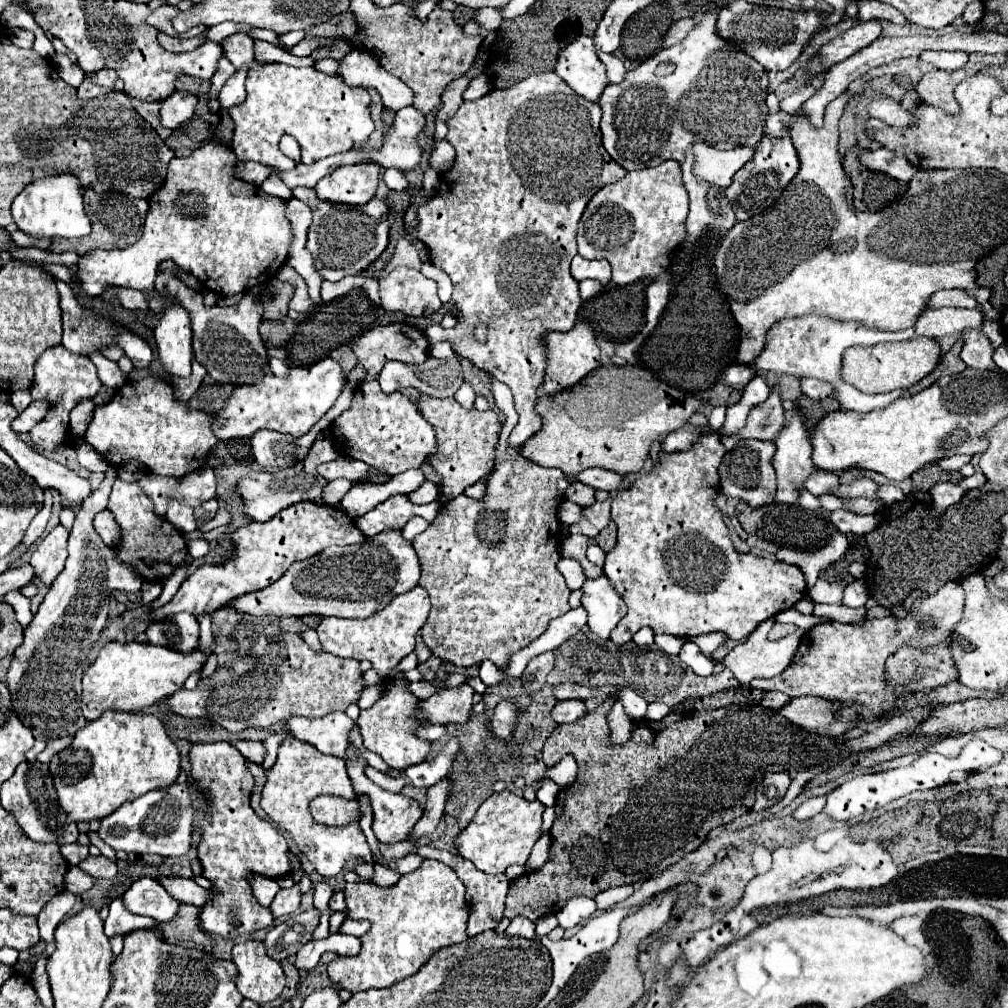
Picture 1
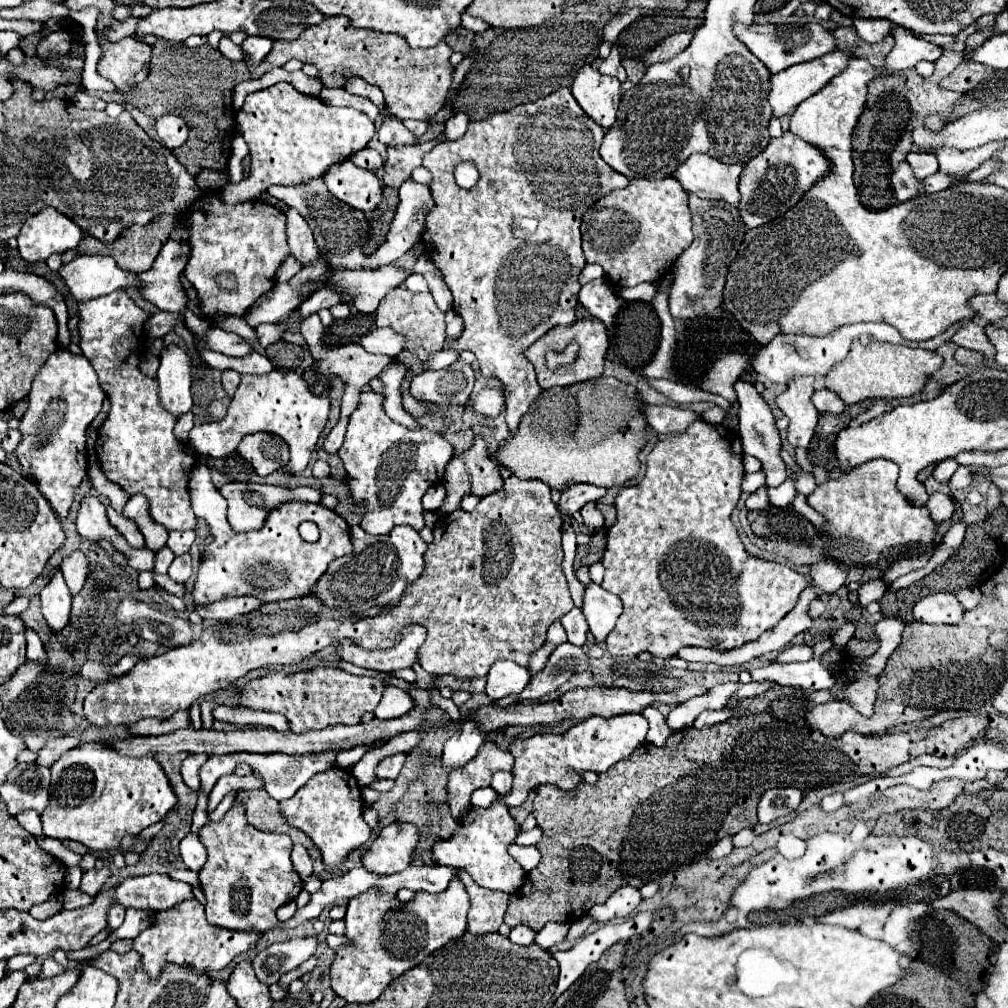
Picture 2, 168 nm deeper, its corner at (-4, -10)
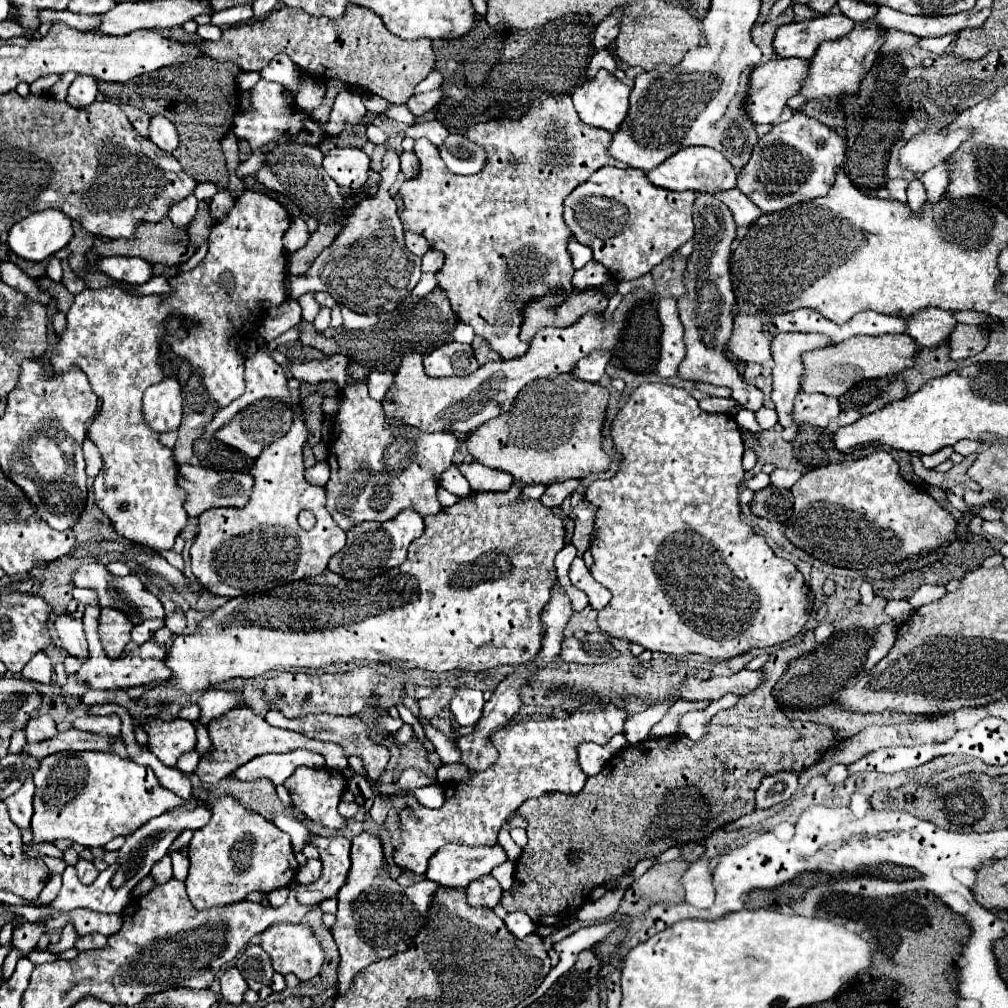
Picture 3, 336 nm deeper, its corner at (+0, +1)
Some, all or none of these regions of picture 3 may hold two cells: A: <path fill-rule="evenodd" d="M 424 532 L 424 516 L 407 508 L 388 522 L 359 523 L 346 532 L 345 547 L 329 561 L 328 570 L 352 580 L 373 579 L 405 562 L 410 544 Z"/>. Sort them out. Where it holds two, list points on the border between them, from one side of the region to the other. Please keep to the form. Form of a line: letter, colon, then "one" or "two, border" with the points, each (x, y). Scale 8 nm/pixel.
A: one

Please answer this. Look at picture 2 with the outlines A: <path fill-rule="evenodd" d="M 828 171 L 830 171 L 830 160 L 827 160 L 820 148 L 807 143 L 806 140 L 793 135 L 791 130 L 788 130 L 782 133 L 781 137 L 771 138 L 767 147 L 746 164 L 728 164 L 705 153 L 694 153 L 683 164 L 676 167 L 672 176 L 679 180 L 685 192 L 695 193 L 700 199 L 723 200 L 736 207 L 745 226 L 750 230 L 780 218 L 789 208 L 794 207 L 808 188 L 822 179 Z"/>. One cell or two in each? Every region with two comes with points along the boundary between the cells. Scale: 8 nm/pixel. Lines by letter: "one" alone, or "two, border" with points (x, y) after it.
A: two, border (744, 164), (737, 183), (739, 200), (736, 207)

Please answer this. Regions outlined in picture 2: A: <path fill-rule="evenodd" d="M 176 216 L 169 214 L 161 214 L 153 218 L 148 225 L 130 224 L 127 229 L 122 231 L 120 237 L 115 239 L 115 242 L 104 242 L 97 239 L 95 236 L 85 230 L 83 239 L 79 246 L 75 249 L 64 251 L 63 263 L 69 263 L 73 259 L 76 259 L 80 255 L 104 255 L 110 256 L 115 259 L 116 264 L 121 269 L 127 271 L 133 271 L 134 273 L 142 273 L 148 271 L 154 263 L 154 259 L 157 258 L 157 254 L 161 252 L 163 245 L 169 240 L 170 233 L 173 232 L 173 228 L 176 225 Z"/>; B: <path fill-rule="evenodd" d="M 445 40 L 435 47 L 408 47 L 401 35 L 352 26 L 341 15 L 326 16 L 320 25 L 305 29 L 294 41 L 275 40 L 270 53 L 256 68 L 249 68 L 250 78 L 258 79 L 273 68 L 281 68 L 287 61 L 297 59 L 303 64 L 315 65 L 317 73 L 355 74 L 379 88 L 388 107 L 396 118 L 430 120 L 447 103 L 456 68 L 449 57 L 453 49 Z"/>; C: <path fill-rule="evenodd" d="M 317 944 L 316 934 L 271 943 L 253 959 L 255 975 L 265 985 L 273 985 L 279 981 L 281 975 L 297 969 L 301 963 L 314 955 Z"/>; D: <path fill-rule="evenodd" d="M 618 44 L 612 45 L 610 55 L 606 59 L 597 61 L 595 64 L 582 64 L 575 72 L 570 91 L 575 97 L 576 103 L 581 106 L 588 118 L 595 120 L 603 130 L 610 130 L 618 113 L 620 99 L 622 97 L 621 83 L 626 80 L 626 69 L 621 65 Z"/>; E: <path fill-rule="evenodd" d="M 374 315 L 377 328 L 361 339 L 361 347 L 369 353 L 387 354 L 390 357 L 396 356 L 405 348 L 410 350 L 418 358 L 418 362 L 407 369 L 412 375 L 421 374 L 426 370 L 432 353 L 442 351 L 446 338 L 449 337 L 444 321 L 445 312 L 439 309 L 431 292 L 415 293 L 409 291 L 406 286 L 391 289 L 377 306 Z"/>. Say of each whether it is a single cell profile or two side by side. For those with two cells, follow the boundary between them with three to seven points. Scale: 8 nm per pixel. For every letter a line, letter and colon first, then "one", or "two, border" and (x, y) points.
A: one
B: one
C: one
D: two, border (596, 64), (596, 67), (603, 74), (614, 76), (621, 82)
E: two, border (377, 328), (389, 327), (399, 332), (407, 340), (404, 344), (405, 347)

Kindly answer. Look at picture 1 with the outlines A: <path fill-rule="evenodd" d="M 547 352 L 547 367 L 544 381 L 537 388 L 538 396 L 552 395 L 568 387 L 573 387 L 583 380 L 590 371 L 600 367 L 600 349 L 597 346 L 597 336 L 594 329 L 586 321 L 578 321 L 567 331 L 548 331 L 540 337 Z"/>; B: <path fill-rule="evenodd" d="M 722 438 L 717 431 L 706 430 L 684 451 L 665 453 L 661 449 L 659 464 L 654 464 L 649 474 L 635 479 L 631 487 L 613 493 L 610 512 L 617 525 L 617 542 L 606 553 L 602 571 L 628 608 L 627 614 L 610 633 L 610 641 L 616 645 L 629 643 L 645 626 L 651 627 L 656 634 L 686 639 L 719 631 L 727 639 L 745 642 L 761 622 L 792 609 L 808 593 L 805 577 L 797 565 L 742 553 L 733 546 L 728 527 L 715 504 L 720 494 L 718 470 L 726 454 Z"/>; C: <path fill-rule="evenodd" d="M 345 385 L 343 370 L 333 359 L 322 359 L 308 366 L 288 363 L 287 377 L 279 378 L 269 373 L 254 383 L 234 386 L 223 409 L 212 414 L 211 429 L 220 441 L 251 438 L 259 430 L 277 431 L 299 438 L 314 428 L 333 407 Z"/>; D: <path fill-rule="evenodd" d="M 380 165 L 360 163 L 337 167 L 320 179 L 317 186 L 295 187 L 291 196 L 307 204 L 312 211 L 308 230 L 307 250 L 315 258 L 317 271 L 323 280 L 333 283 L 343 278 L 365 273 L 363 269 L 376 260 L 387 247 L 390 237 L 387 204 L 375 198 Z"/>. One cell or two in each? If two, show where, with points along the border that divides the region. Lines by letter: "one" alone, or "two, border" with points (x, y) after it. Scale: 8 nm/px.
A: one
B: one
C: one
D: two, border (314, 188), (320, 197), (334, 202), (363, 204), (374, 198)

